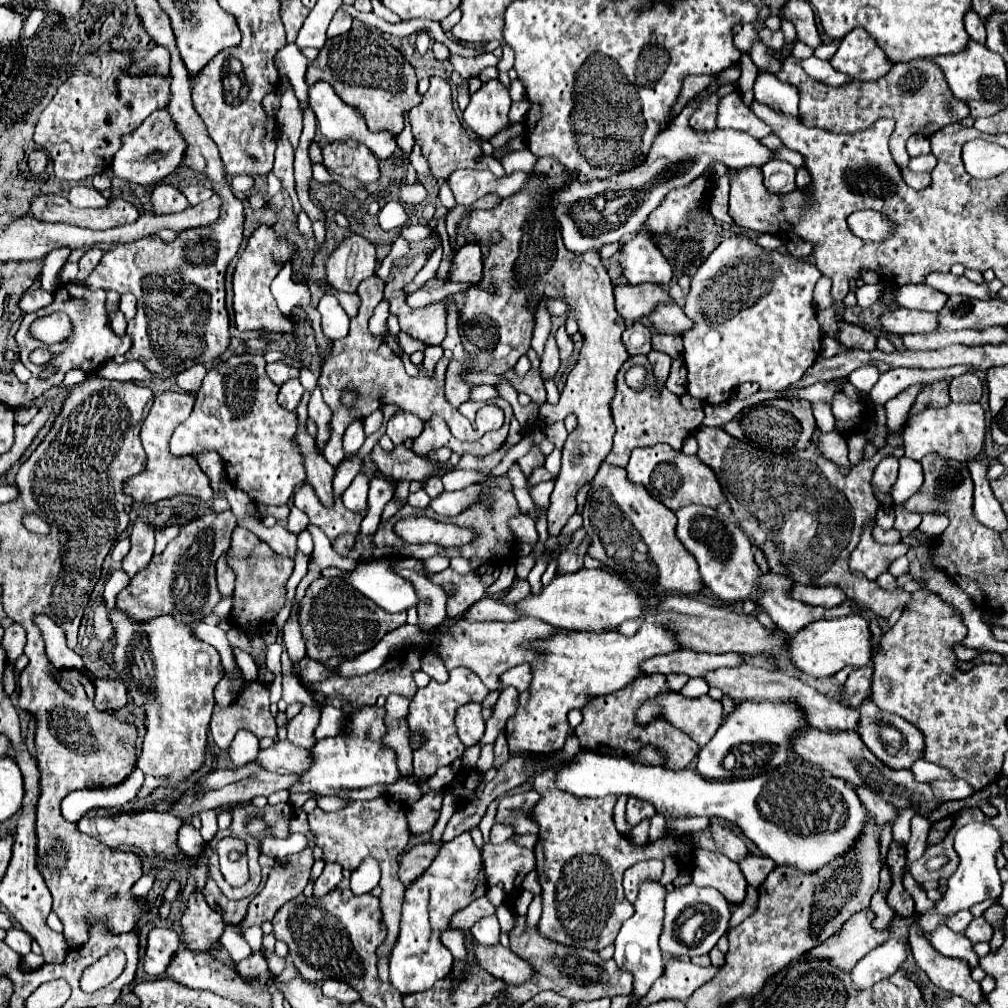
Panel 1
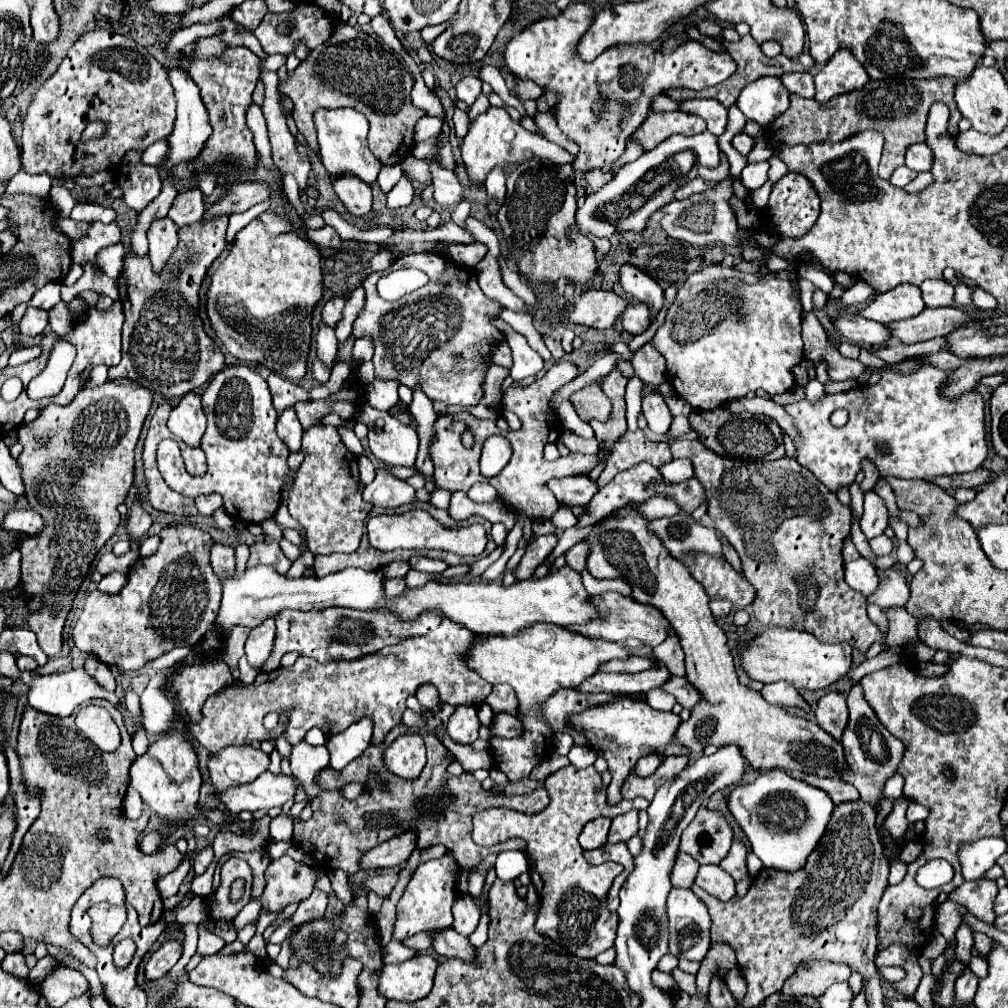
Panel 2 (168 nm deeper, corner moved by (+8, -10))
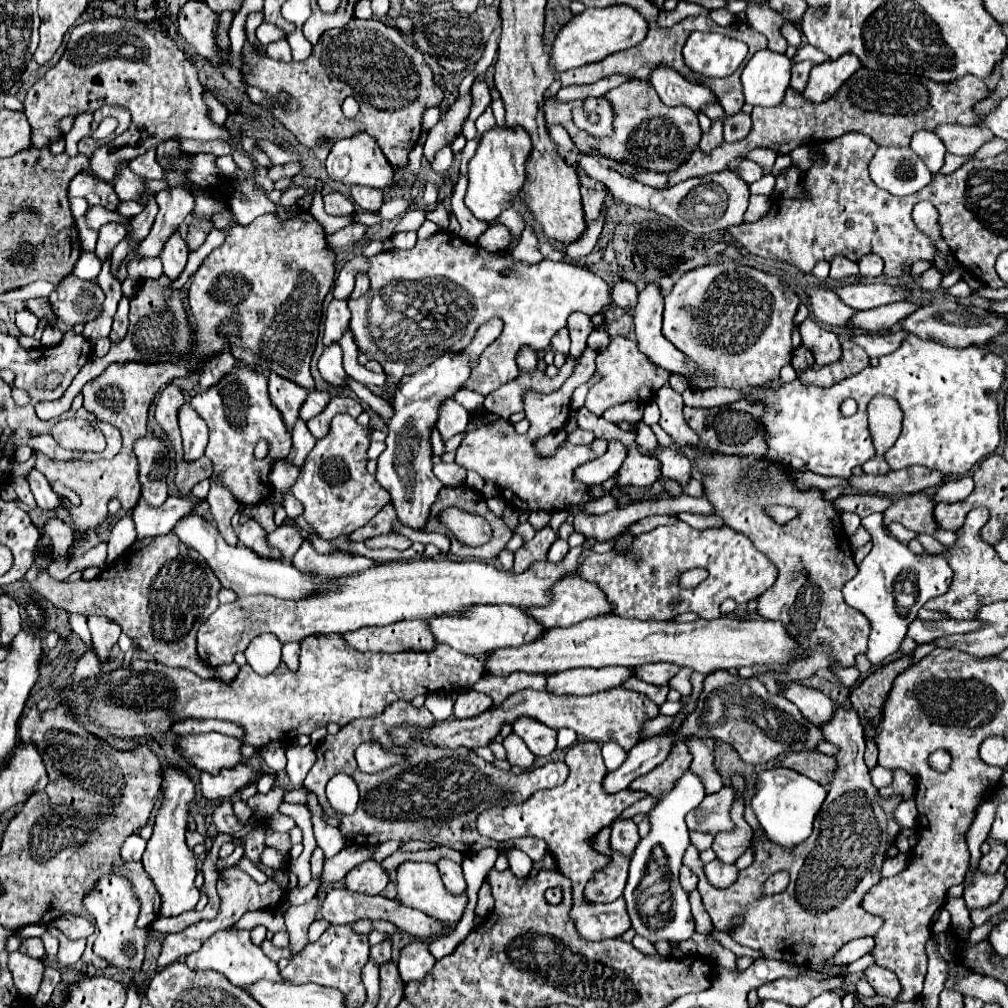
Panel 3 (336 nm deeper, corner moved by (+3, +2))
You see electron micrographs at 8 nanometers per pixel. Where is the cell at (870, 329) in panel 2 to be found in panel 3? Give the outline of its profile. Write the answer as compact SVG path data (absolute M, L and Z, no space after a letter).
M815 289L807 291L811 299L811 311L817 321L823 325L837 325L837 327L851 327L849 321L853 319L853 313L857 313L853 307L845 305L833 291L829 289Z

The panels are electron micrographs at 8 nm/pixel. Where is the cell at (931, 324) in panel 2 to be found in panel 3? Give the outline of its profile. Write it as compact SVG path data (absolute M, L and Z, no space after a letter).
M891 303L885 307L877 307L877 309L869 309L869 311L859 311L853 317L853 325L859 329L867 329L867 331L891 331L893 325L899 325L901 319L909 317L909 313L917 311L919 305L915 303Z

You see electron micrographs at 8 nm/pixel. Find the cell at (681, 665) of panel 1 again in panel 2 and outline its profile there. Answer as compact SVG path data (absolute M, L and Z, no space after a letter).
M662 665L660 669L650 669L648 673L594 673L584 679L576 691L578 693L624 693L624 695L638 695L648 693L650 689L660 687L670 677L670 671Z

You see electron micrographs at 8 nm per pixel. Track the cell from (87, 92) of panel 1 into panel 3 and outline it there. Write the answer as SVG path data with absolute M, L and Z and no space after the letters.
M101 17L93 21L85 21L77 25L71 31L67 49L59 63L51 67L33 87L27 91L27 97L23 101L25 105L25 115L31 123L31 145L33 147L49 147L63 139L59 121L63 117L77 117L81 113L93 113L101 105L113 103L113 105L123 105L131 111L131 125L125 133L115 137L111 143L101 145L99 149L93 151L91 155L91 171L111 183L121 167L121 163L131 161L139 155L143 155L149 149L155 149L159 143L167 139L227 139L231 141L231 135L227 133L225 127L215 125L209 115L207 107L203 103L203 83L197 79L195 67L187 61L185 53L161 31L147 27L145 23L123 19L123 17Z

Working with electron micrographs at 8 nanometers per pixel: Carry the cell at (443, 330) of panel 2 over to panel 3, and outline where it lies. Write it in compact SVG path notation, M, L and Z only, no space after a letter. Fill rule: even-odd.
M439 231L429 239L417 239L417 245L409 251L391 249L371 257L369 261L369 293L357 301L349 299L349 309L353 313L351 331L357 347L365 351L369 359L381 363L383 371L389 375L389 385L399 383L401 377L415 373L417 369L423 369L443 353L461 353L461 349L465 349L465 345L473 341L473 333L477 333L477 329L485 321L489 321L491 317L499 317L503 321L501 337L481 353L479 363L473 367L473 373L469 375L469 381L465 381L465 389L489 395L491 391L499 389L505 381L517 377L515 353L521 345L531 345L535 351L543 351L549 347L551 337L567 325L567 317L573 311L597 315L605 313L611 307L609 285L583 267L571 263L557 263L549 259L543 259L537 265L521 265L515 263L511 259L511 253L507 251L489 253L485 249L465 243L459 235L449 231ZM503 269L509 269L509 273L505 275Z

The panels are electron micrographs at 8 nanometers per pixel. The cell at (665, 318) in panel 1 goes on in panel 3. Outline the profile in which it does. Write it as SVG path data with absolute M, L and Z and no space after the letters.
M621 281L621 283L613 285L613 289L611 289L611 299L615 301L617 307L621 307L625 311L635 309L637 297L639 297L639 289L635 287L635 283L629 283L629 281Z

